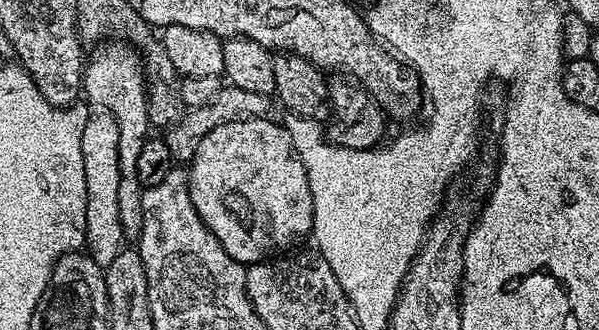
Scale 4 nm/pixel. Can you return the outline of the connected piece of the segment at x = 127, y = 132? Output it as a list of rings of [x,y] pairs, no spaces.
[[[114,42],[108,48],[98,48],[94,57],[87,59],[82,74],[84,96],[95,109],[105,110],[119,127],[119,210],[120,226],[127,241],[136,242],[142,237],[144,214],[142,194],[144,187],[137,180],[137,162],[142,143],[151,131],[150,110],[146,107],[146,77],[142,59],[133,47],[124,42]]]

